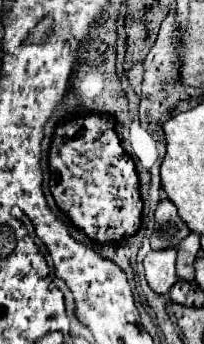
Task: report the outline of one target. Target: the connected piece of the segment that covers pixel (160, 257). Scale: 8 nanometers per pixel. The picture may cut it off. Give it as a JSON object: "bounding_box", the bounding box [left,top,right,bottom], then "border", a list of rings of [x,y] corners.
{"bounding_box":[144,249,178,295],"border":[[[176,249],[150,251],[144,257],[144,273],[150,289],[158,295],[168,295],[170,287],[178,281],[174,273],[174,255]]]}

